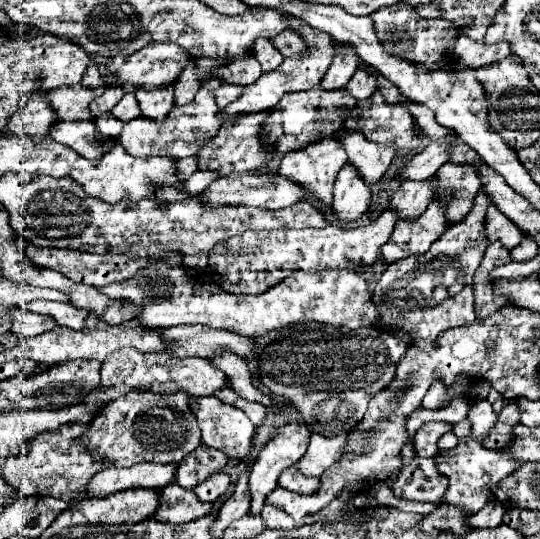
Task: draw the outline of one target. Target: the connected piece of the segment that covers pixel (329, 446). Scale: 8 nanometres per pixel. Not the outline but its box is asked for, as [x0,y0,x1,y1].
[293,433,347,477]

